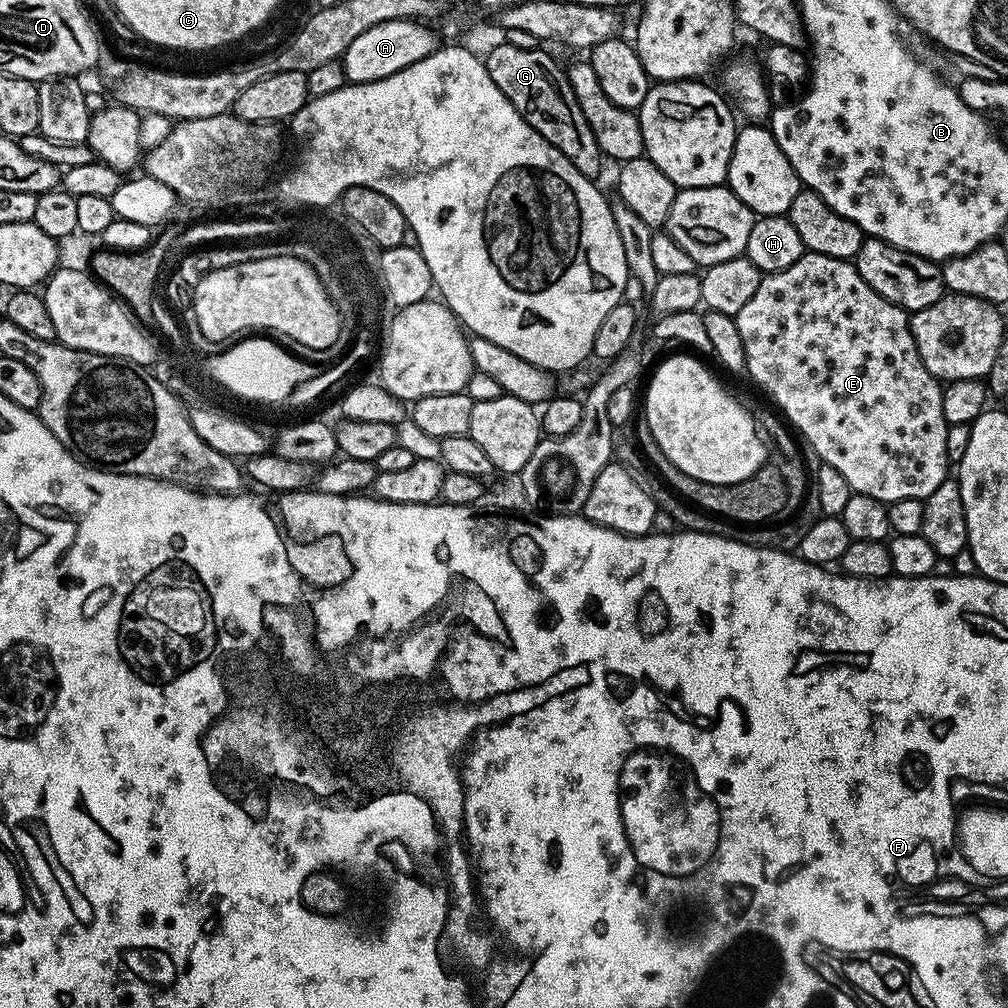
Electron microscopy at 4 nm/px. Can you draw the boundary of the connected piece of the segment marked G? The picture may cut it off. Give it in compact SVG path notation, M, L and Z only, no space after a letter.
M502 44L483 57L490 78L502 94L518 110L518 114L528 125L546 138L566 157L571 164L589 178L596 178L600 172L602 153L578 102L574 98L572 88L566 83L565 77L556 69L556 64L536 48L519 48Z

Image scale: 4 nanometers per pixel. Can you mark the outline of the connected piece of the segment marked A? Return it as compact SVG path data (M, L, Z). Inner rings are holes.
M412 20L382 22L378 26L370 26L366 34L358 34L342 57L345 81L349 84L365 84L390 78L390 74L398 74L398 70L406 70L406 66L414 66L414 62L436 51L438 41L435 34L416 24Z

